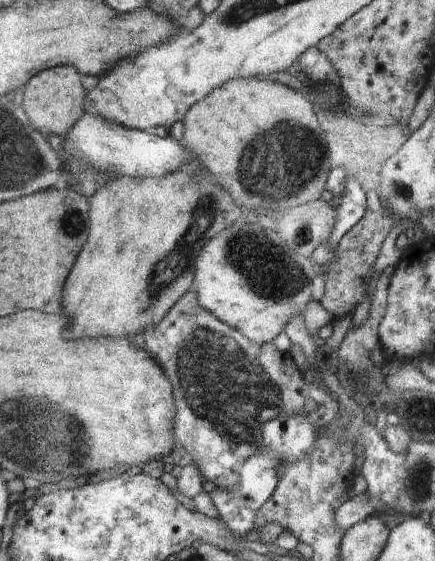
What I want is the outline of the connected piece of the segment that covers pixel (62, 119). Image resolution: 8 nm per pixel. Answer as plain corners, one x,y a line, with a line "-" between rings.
57,66
41,72
27,82
21,107
31,125
44,137
58,135
66,138
87,111
84,111
84,89
78,70
71,66

